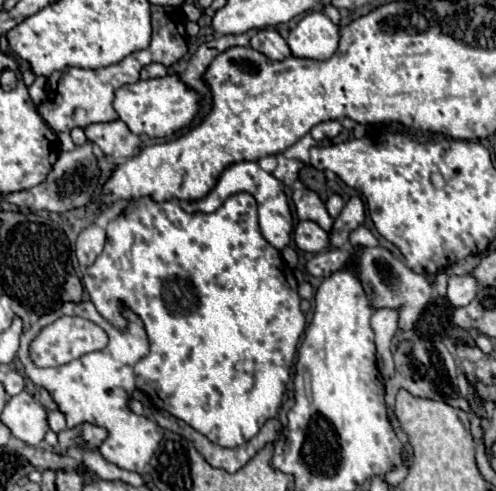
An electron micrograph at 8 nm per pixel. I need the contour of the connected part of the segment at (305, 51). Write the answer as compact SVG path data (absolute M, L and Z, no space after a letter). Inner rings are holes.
M322 12L306 14L288 36L288 46L298 58L328 60L340 42L340 28Z

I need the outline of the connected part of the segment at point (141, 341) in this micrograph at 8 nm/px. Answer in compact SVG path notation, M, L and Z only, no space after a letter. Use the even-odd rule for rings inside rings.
M92 302L64 304L64 308L60 308L54 314L44 316L30 330L26 330L22 334L18 358L22 360L28 378L36 386L44 386L52 394L52 398L56 400L58 408L66 416L68 428L74 428L76 424L82 424L82 422L90 422L90 424L96 424L96 426L106 428L108 430L108 438L100 446L102 456L108 462L112 462L112 464L116 464L116 466L120 466L124 470L134 470L134 472L142 474L144 472L144 466L152 458L152 452L156 450L156 444L162 441L164 430L154 420L150 420L146 416L136 416L128 408L130 396L136 390L132 368L134 368L134 364L142 356L148 354L148 338L144 336L144 326L140 324L140 320L136 320L136 316L132 316L128 310L124 310L124 314L128 316L128 322L130 324L128 324L128 328L124 332L120 332L120 330L112 328L112 324L108 324L96 312L96 308L94 308ZM60 316L80 316L80 318L86 318L86 320L98 324L108 334L108 346L102 352L92 352L92 354L80 356L78 360L72 360L70 364L64 364L64 366L38 368L32 362L32 358L30 358L30 342L40 334L40 330L44 326L52 324Z

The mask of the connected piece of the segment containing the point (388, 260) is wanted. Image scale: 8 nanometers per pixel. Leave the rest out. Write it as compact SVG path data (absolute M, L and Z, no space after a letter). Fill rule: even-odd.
M382 246L364 248L358 254L356 270L358 270L358 276L364 284L364 290L368 292L368 298L372 300L372 306L374 308L402 308L400 310L400 320L398 320L400 328L404 332L412 330L412 326L418 320L422 308L432 298L432 286L428 284L428 278L426 276L416 276L402 260L398 260L392 252L388 252Z

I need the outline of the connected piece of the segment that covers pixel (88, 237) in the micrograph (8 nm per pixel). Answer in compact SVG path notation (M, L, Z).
M90 226L80 232L76 240L76 256L82 268L88 268L94 264L94 260L102 254L106 244L106 232L98 226Z

